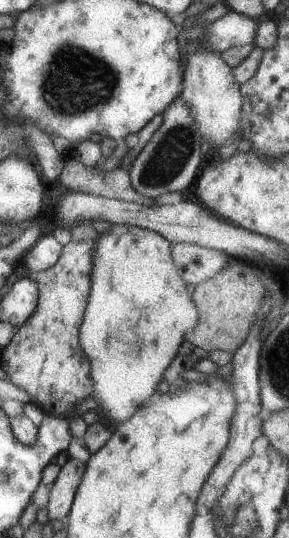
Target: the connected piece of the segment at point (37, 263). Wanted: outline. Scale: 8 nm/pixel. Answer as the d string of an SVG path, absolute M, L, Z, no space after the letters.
M47 231L32 248L23 256L22 263L25 264L33 275L55 265L62 254L64 246L56 240L54 235Z

